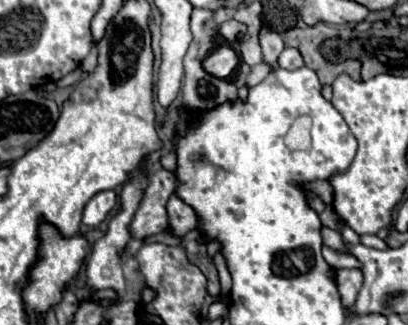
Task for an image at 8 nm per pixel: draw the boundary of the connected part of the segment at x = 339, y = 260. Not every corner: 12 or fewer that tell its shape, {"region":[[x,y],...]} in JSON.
{"region":[[323,245],[326,262],[336,268],[361,268],[353,256]]}

